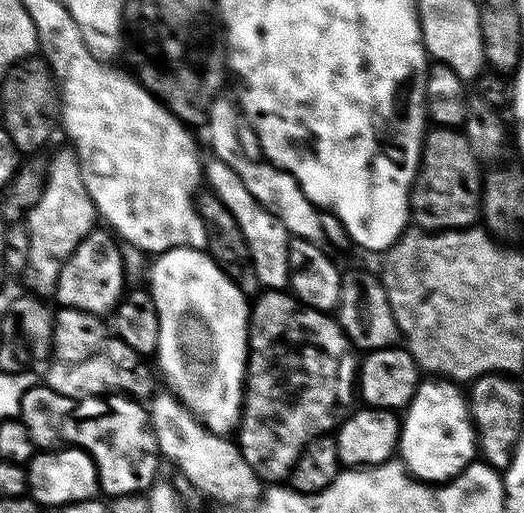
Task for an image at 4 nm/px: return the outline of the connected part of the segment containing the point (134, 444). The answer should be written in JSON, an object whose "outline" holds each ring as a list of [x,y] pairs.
{"outline":[[[45,385],[31,387],[21,397],[21,422],[36,448],[70,445],[90,455],[95,462],[98,486],[107,497],[137,495],[156,482],[161,454],[151,427],[148,408],[140,400],[118,393],[87,399],[65,397]]]}

